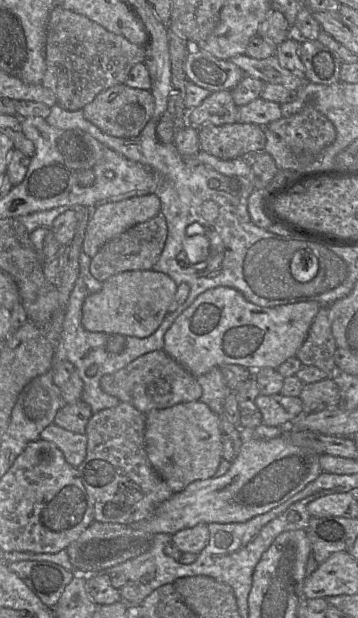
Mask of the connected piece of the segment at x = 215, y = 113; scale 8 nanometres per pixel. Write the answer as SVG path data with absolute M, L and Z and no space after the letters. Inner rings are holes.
M231 90L211 92L199 106L188 112L188 125L199 129L205 124L235 123L238 122L238 109Z

